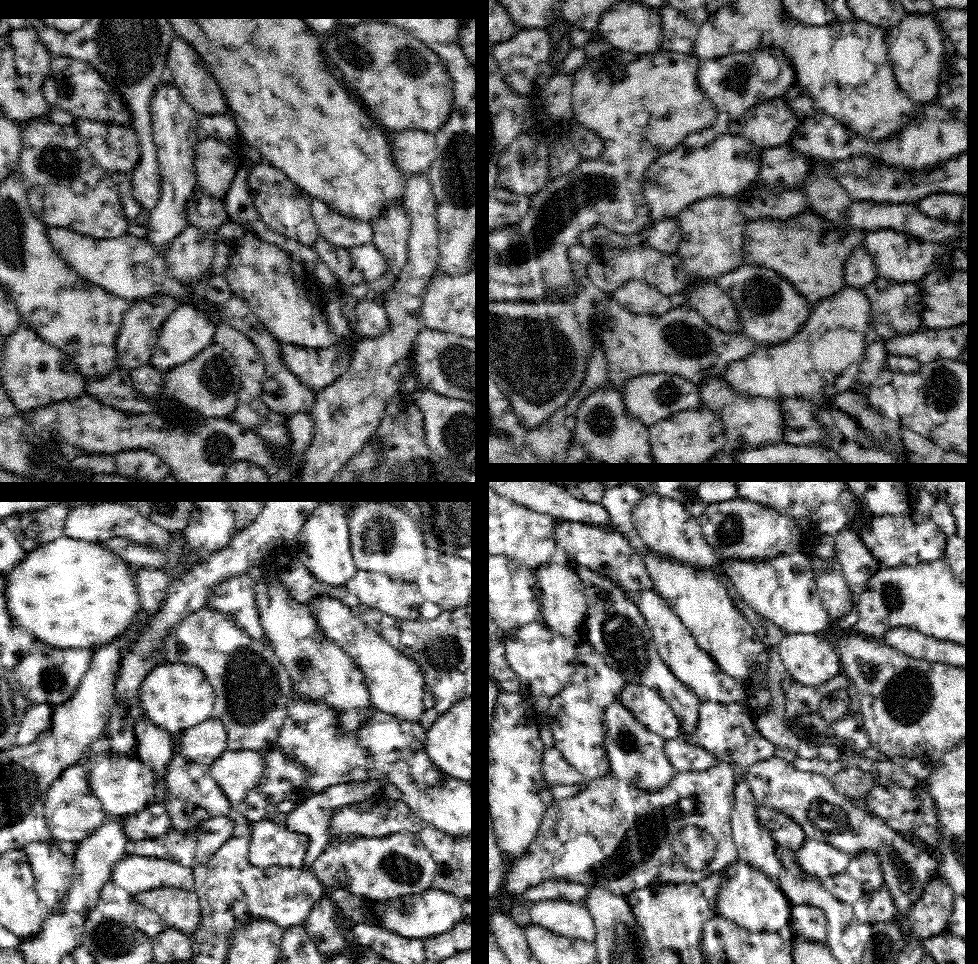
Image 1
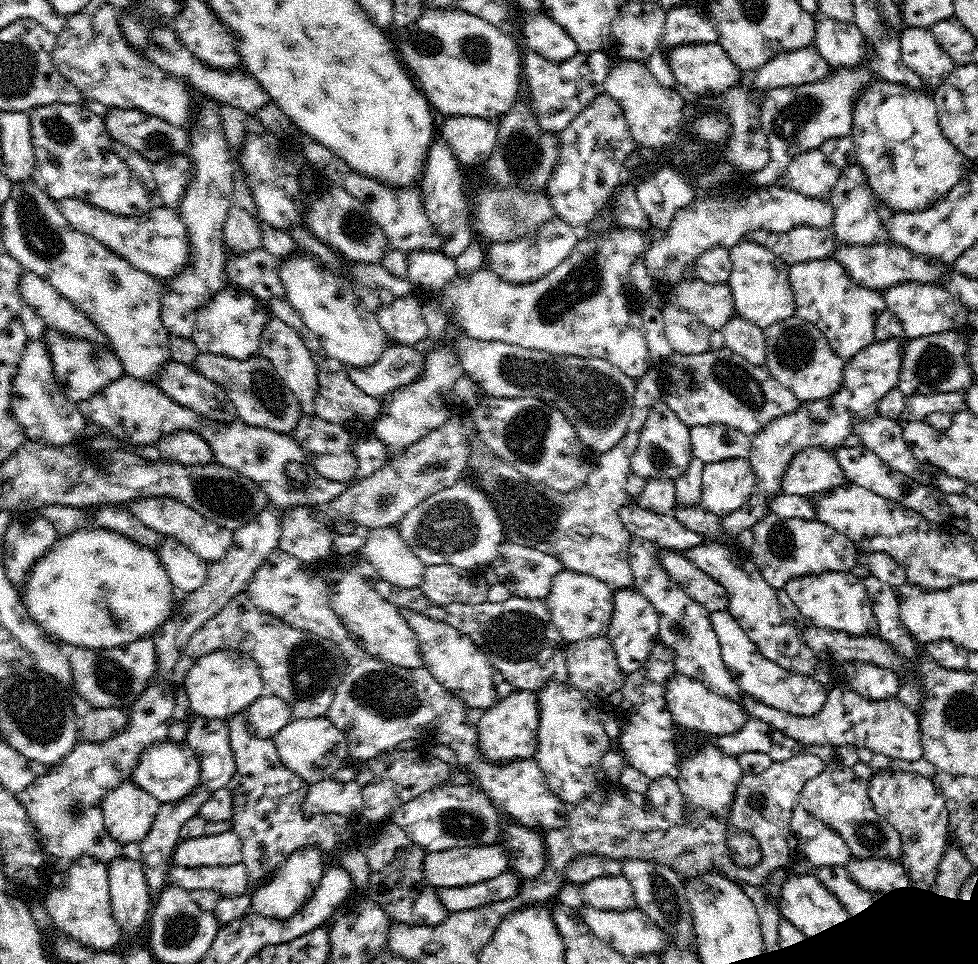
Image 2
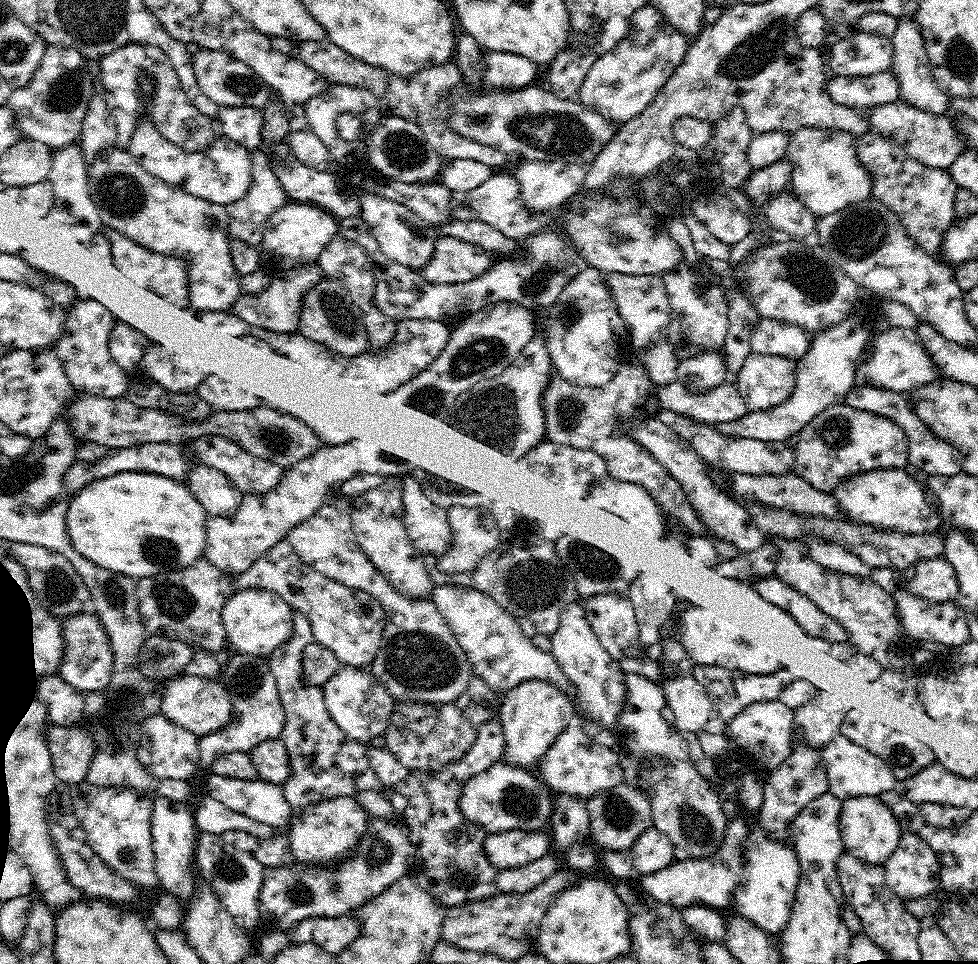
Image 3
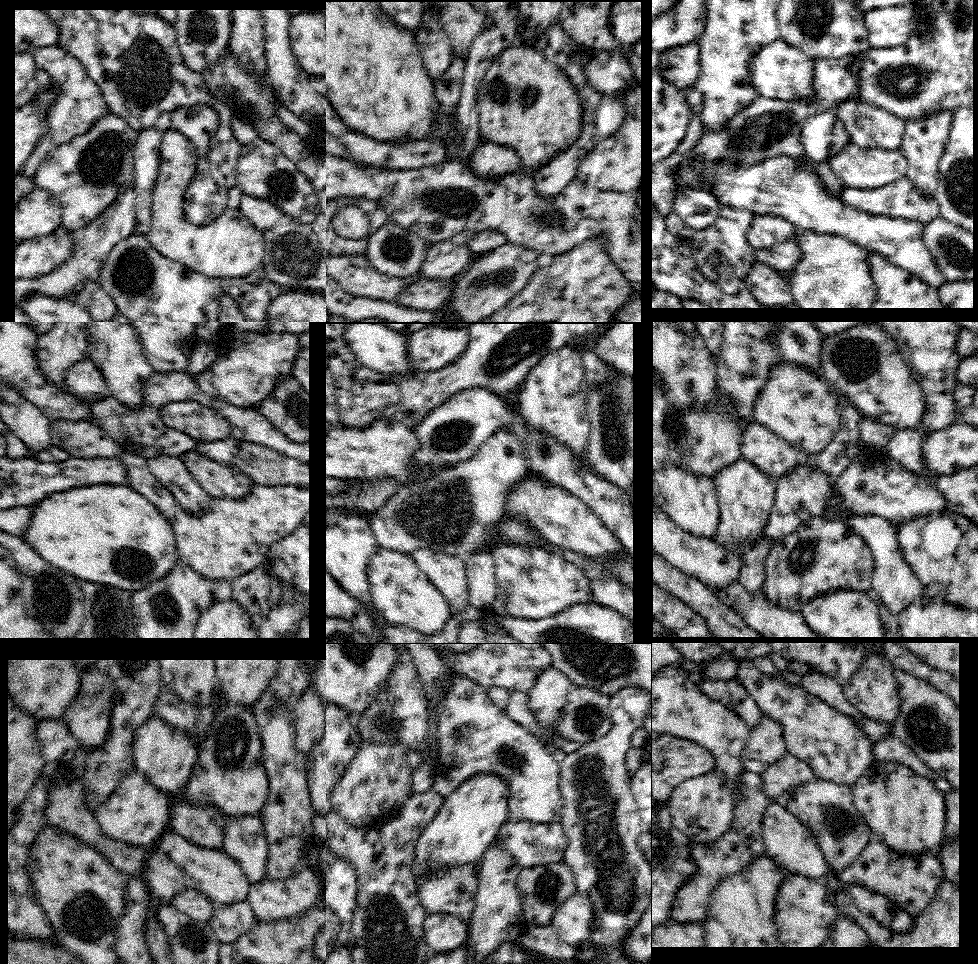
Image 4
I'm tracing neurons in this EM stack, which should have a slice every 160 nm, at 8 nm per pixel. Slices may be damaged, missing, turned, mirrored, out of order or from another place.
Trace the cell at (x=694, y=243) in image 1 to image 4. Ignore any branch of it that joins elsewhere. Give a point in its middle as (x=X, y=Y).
(x=834, y=282)

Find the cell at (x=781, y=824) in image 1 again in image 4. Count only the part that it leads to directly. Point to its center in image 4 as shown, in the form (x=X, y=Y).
(x=792, y=847)

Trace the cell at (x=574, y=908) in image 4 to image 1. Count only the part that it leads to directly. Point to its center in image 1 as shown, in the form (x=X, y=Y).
(x=571, y=920)

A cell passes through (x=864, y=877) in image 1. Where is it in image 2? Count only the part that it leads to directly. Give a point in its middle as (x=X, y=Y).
(x=916, y=807)

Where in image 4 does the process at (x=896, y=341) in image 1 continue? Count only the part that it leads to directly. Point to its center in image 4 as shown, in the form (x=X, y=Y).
(x=959, y=446)

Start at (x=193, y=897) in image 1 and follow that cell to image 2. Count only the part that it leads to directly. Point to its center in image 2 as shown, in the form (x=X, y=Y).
(x=232, y=881)

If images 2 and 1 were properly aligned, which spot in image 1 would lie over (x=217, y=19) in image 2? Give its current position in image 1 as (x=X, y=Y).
(x=189, y=40)

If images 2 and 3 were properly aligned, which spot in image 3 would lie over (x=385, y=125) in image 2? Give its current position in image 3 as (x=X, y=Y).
(x=423, y=57)

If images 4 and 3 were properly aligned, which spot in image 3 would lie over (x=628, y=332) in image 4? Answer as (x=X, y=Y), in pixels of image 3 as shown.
(x=665, y=254)

